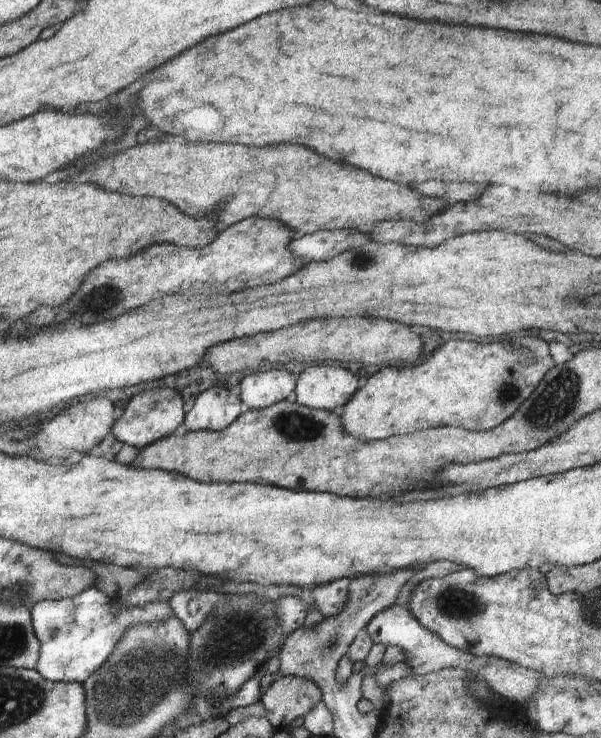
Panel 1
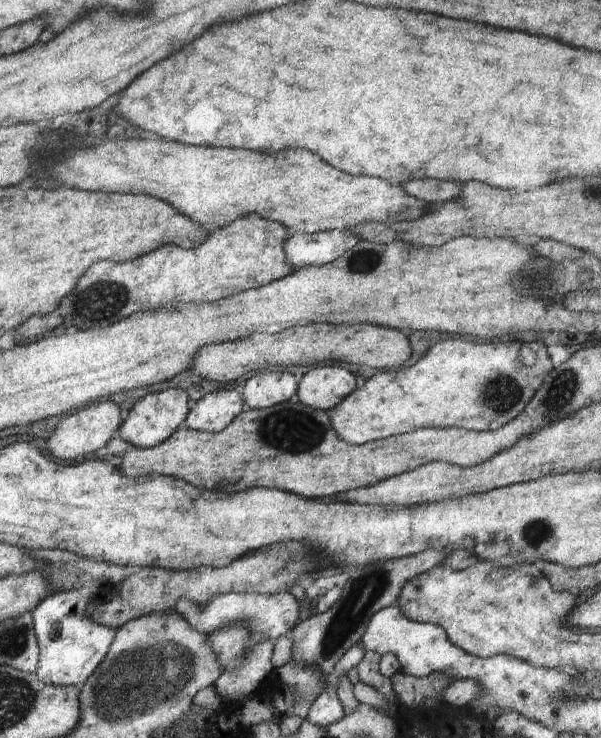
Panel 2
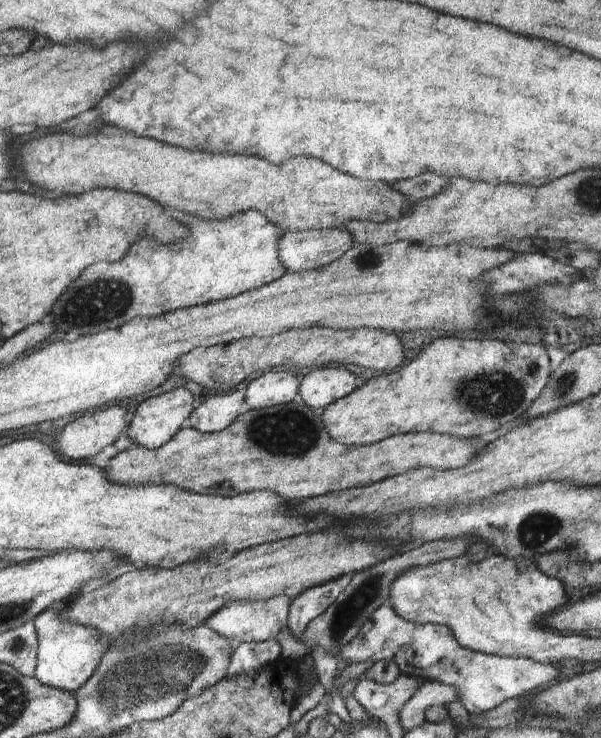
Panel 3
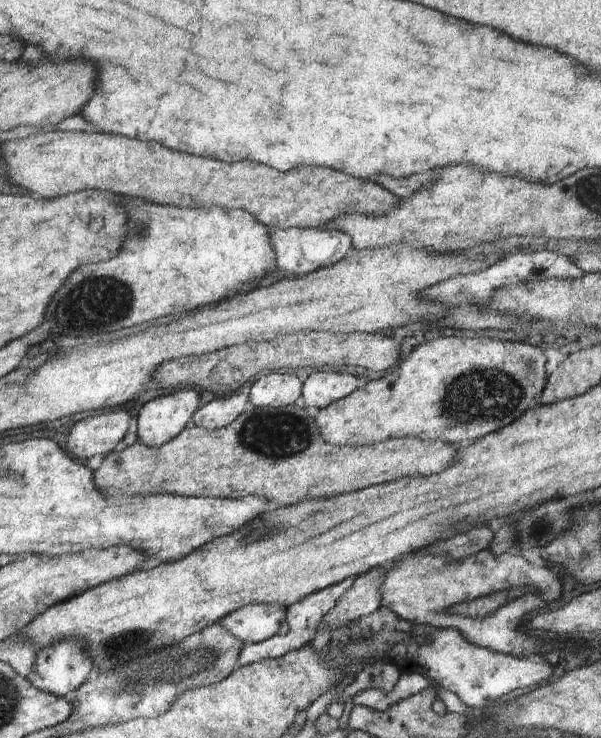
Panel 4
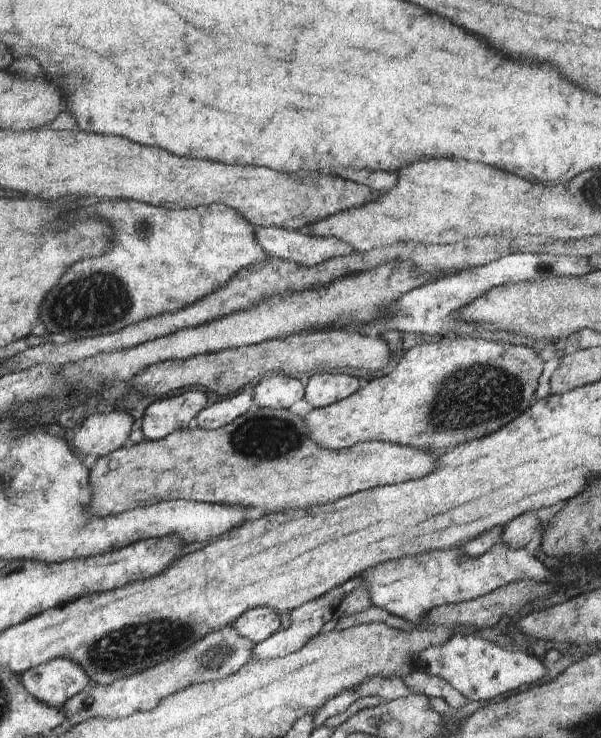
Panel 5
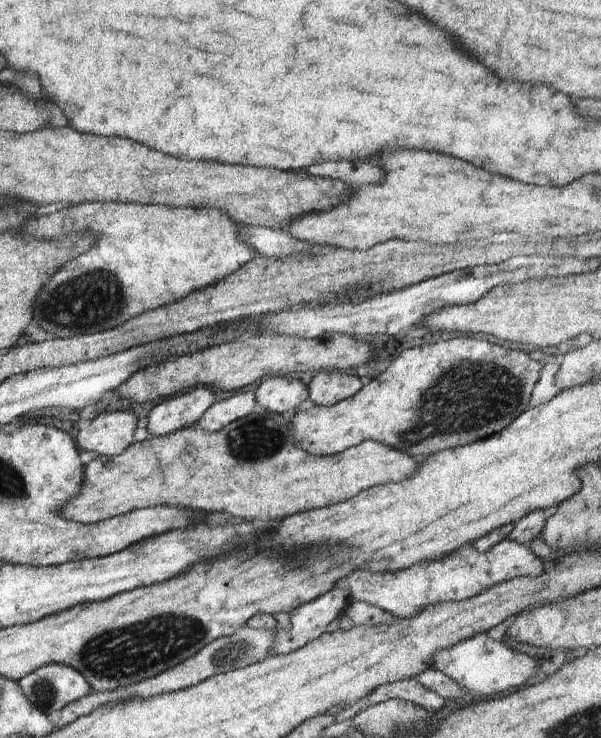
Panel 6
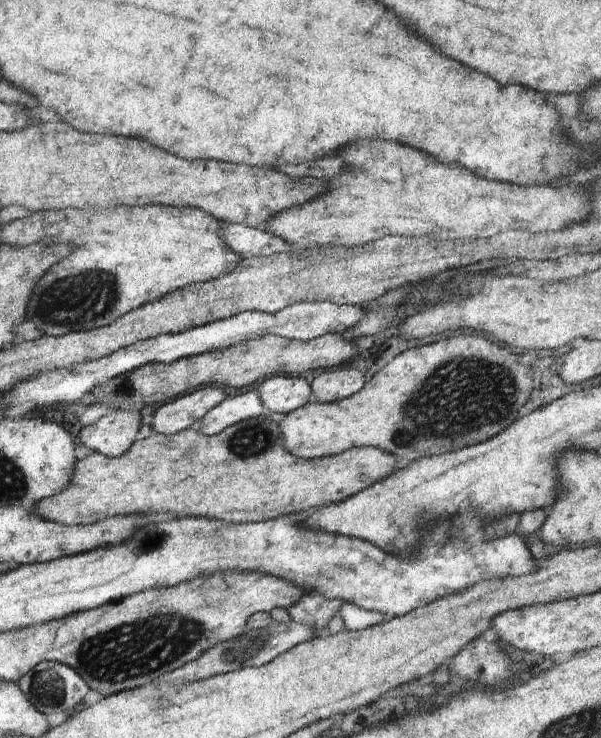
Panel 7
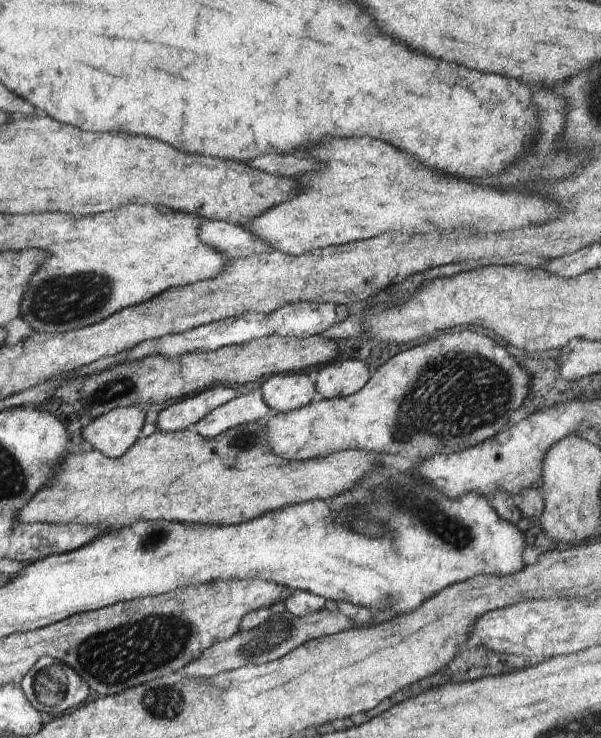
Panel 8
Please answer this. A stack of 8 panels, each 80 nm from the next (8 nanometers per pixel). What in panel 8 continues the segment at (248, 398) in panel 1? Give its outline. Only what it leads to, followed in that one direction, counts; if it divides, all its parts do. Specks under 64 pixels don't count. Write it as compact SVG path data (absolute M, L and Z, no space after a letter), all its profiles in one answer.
M275 374L258 389L264 402L280 413L293 411L310 404L316 396L315 384L308 374Z

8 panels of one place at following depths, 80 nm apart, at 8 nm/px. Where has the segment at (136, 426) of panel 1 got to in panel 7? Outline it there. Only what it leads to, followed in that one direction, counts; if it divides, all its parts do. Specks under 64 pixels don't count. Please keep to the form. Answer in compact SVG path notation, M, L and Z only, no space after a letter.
M206 385L206 387L195 389L194 392L161 404L160 408L154 412L152 428L156 433L164 435L173 435L184 429L190 429L194 422L198 422L226 398L228 396L220 387Z

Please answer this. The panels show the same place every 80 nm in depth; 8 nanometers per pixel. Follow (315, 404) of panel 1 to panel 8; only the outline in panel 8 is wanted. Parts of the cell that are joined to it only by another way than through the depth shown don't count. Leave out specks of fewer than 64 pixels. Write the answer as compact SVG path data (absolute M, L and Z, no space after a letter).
M344 357L328 363L317 372L315 387L324 399L337 399L357 393L370 378L365 362Z

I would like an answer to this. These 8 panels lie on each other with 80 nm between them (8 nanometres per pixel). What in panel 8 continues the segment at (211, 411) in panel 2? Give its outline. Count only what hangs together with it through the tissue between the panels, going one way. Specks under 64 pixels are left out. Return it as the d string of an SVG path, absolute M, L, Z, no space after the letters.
M254 390L248 394L238 395L226 404L215 408L202 420L191 424L190 430L211 439L241 424L263 422L268 414L272 418L276 412L272 412L264 402L260 390Z

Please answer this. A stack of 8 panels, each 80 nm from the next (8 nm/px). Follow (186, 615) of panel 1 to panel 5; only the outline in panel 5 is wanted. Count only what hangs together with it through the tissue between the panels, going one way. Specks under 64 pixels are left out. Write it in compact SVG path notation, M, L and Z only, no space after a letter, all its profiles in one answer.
M254 608L244 612L242 618L238 618L233 628L238 634L252 640L254 643L268 641L274 632L280 631L281 620L278 613L272 608Z

